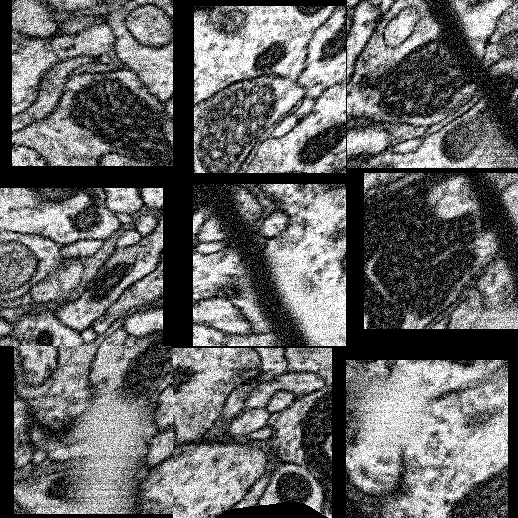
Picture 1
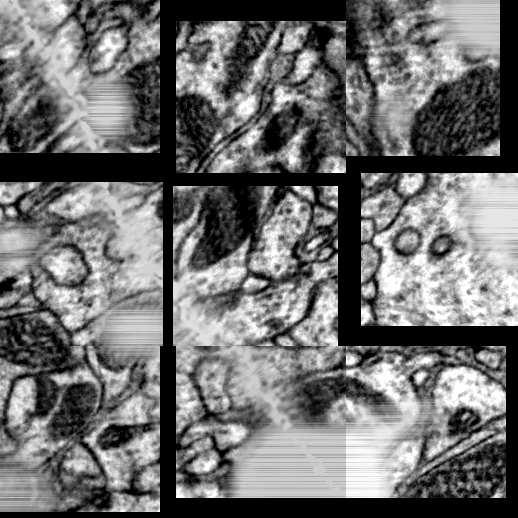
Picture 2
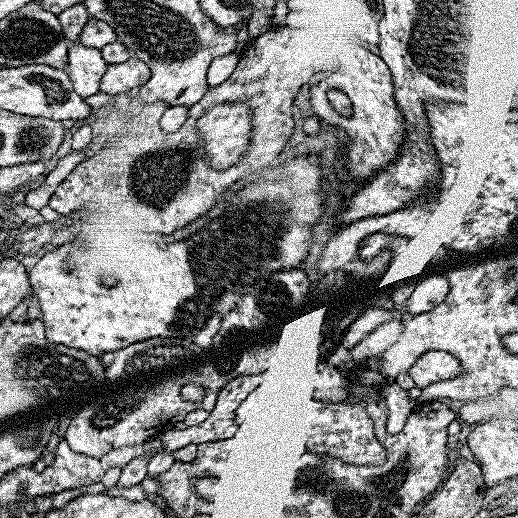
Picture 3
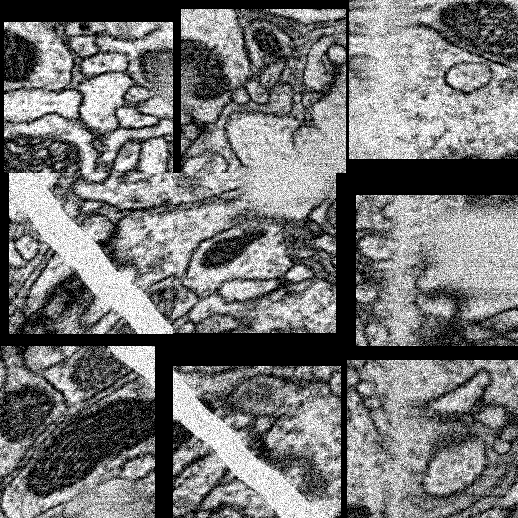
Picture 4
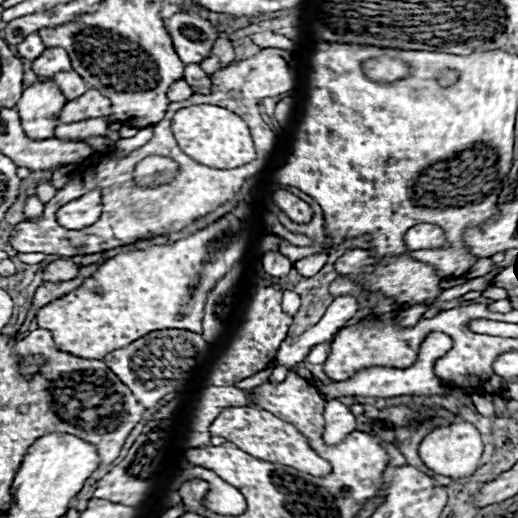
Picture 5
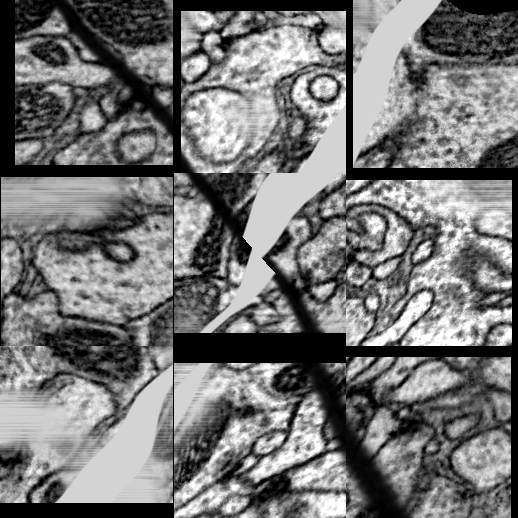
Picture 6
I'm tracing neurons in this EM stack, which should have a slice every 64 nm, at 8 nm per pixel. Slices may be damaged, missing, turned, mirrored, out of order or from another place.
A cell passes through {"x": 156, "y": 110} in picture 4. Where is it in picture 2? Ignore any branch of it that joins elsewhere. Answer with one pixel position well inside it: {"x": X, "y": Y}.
{"x": 53, "y": 11}

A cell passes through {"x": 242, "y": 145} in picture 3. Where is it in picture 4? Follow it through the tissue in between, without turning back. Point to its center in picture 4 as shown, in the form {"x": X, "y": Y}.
{"x": 264, "y": 144}

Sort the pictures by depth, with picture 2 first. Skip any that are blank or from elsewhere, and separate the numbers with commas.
2, 1, 3, 6, 5, 4

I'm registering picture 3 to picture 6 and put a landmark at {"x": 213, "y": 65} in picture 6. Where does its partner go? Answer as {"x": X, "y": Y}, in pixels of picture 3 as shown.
{"x": 238, "y": 70}

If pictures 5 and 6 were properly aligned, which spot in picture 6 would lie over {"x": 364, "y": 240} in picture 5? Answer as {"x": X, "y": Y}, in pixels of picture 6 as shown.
{"x": 436, "y": 230}

